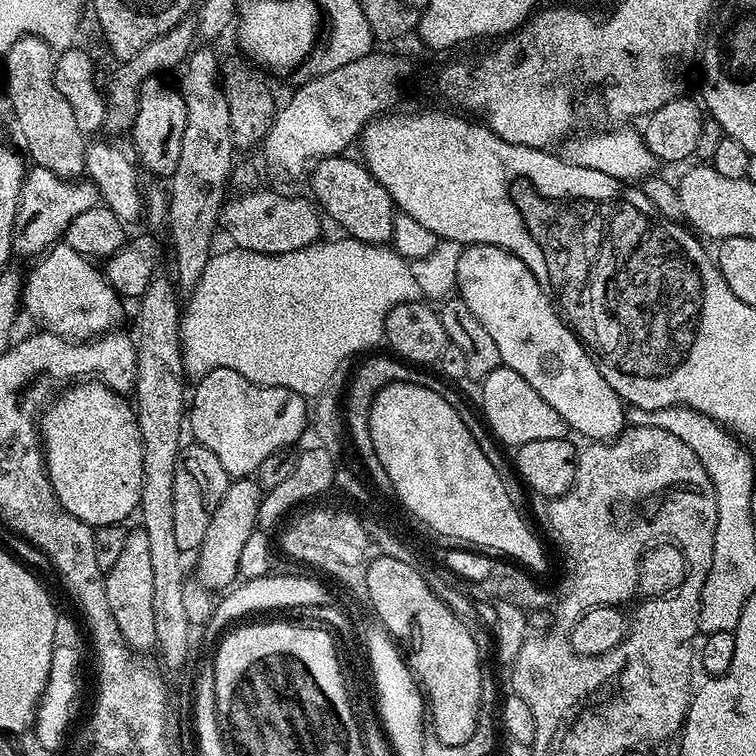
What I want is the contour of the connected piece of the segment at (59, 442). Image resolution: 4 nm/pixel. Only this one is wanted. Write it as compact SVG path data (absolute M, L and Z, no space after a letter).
M76 382L65 387L43 409L38 420L44 450L44 467L48 470L58 502L62 502L64 509L74 514L74 518L92 525L93 528L124 524L127 516L131 512L133 515L140 506L142 434L136 421L135 407L124 400L127 399L121 393L99 382Z

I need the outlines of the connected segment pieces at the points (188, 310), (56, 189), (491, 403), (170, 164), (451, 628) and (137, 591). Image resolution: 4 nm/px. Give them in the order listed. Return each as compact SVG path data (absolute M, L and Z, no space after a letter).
M351 238L340 239L344 240L326 241L327 239L325 239L323 242L311 244L300 250L290 250L286 254L258 254L254 250L235 246L228 246L225 252L218 253L219 251L217 251L212 254L209 261L206 262L206 268L203 270L196 288L187 297L182 308L180 349L184 352L185 373L189 377L199 378L210 374L210 370L225 368L242 374L242 378L255 384L261 384L267 388L294 390L299 396L314 398L318 394L322 394L322 390L326 390L326 382L330 382L330 378L334 378L334 374L345 367L343 364L351 356L356 356L359 352L374 347L378 342L381 343L384 340L386 314L390 314L390 310L402 302L421 299L418 283L414 280L414 274L411 273L411 263L393 251L391 247L383 244L367 244Z
M35 166L27 169L24 185L18 198L18 210L12 231L13 253L25 252L35 257L43 254L63 237L66 226L78 214L97 207L101 203L98 186L87 178L65 178L45 168Z
M506 367L495 368L490 374L486 374L484 380L479 381L480 404L484 407L482 411L482 420L489 433L501 445L509 444L512 450L521 448L526 442L539 442L545 438L565 438L569 435L570 429L567 422L514 370Z
M160 76L151 78L140 88L138 98L138 114L132 123L130 137L136 147L135 159L145 164L156 176L171 177L178 164L181 153L182 134L186 127L186 102L183 101L179 87L167 84L167 79Z
M377 555L375 558L368 561L367 568L364 569L364 581L369 586L370 598L376 600L374 605L378 613L384 616L386 626L395 634L396 637L402 642L402 646L407 646L410 649L410 663L416 664L416 672L418 678L423 678L424 689L422 690L426 697L426 712L430 717L430 732L436 736L436 739L446 746L462 746L465 742L469 741L470 736L474 734L475 728L479 725L480 714L480 680L482 675L482 668L480 668L480 648L476 645L476 640L472 637L472 632L463 624L461 617L457 615L451 608L436 596L434 590L430 588L425 580L425 573L415 568L415 563L408 563L406 561L398 561L396 558Z
M143 530L129 531L126 546L123 547L118 562L114 562L114 566L107 569L104 585L106 586L106 598L110 598L110 614L114 614L114 622L118 622L118 630L122 632L122 638L128 643L128 647L133 650L155 649L156 631L154 630L154 602L152 601L154 598L154 569L150 567L150 546L146 542L146 534Z

